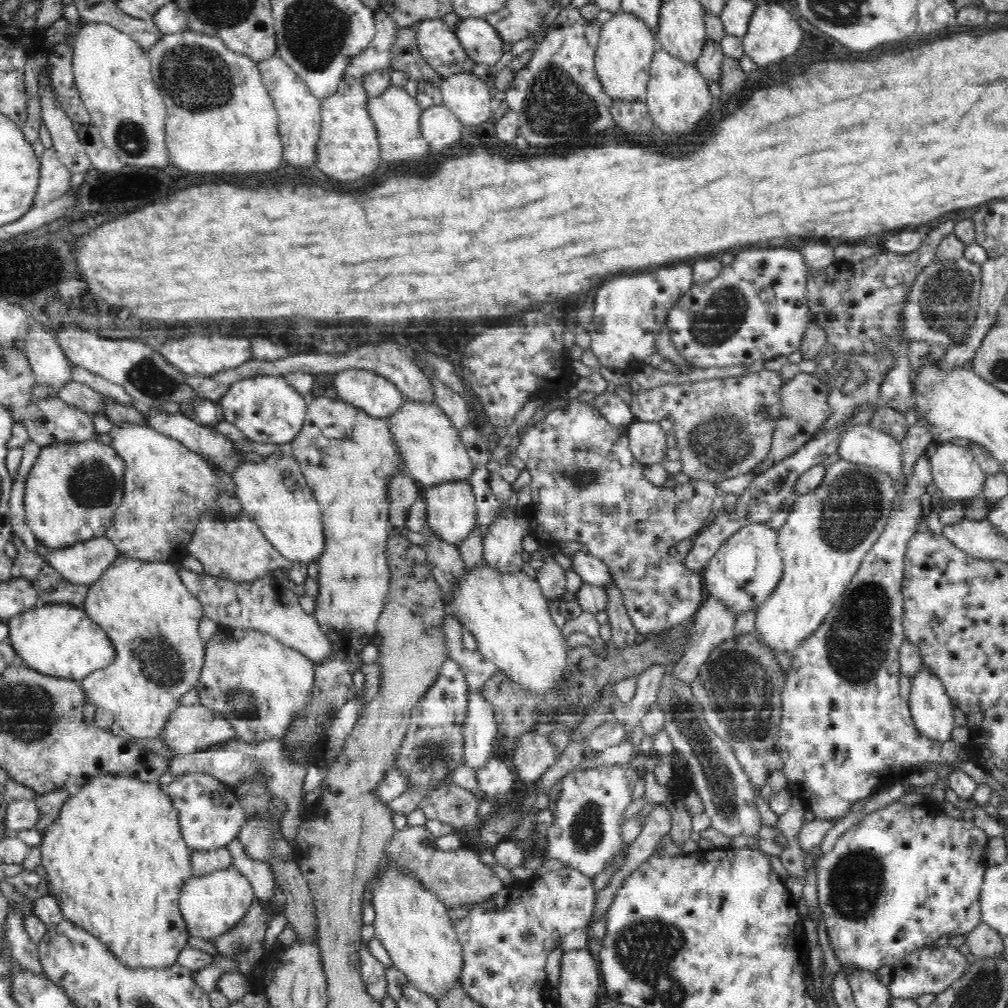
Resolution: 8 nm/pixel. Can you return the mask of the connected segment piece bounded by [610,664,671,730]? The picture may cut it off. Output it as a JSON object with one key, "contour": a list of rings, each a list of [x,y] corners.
{"contour":[[[654,664],[638,674],[632,710],[622,710],[623,705],[618,701],[616,706],[611,706],[612,710],[610,711],[616,712],[616,717],[613,718],[618,718],[617,722],[626,722],[629,730],[640,725],[646,714],[647,706],[656,705],[658,698],[660,698],[660,692],[662,692],[662,686],[664,686],[664,678],[670,674],[671,670],[662,664]]]}

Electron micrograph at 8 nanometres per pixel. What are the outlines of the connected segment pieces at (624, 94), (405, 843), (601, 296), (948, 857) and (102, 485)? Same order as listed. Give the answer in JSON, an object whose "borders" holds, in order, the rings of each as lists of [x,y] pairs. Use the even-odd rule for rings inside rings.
{"borders":[[[[620,10],[602,24],[595,67],[608,95],[618,100],[640,99],[644,101],[650,80],[649,66],[658,49],[656,31],[652,31],[646,21],[636,13]]],[[[407,824],[395,832],[386,848],[385,859],[392,857],[403,868],[413,870],[422,879],[424,888],[436,895],[448,908],[471,908],[474,904],[487,901],[506,887],[502,876],[498,876],[492,866],[484,864],[472,847],[442,851],[436,845],[435,839],[426,825]]],[[[680,267],[656,269],[642,276],[622,276],[598,288],[591,334],[594,338],[590,346],[599,358],[598,365],[616,368],[627,375],[643,365],[643,360],[653,353],[656,333],[665,321],[664,312],[672,308],[672,300],[678,302],[693,286],[692,268]],[[640,312],[644,312],[644,316],[640,316]]],[[[900,801],[888,804],[882,809],[878,809],[866,815],[857,825],[850,827],[842,838],[839,838],[834,848],[826,853],[817,862],[817,892],[819,898],[819,908],[826,924],[831,946],[836,954],[836,958],[844,965],[856,965],[856,967],[876,971],[882,966],[893,966],[900,963],[916,950],[923,947],[939,944],[940,938],[960,938],[971,934],[976,926],[982,924],[980,908],[980,891],[985,878],[987,866],[984,861],[984,854],[988,848],[989,839],[984,832],[974,825],[973,821],[966,821],[963,818],[954,819],[941,814],[930,814],[926,808],[920,804],[906,806]]],[[[96,439],[84,442],[62,441],[43,447],[24,482],[25,520],[28,528],[35,534],[37,542],[51,550],[106,537],[116,510],[122,504],[125,475],[124,460],[112,447]]]]}

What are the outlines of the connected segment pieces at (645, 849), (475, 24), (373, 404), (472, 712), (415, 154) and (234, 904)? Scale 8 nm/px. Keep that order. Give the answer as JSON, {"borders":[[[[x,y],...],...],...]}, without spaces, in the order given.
{"borders":[[[[655,805],[648,817],[642,832],[636,840],[629,846],[627,855],[619,864],[614,876],[606,887],[599,890],[596,896],[596,910],[594,918],[598,918],[611,906],[616,898],[616,894],[622,890],[626,881],[632,874],[635,874],[644,862],[648,862],[655,852],[655,847],[660,844],[663,836],[671,832],[672,828],[672,811],[664,805]]],[[[483,18],[460,20],[453,27],[453,35],[474,70],[481,73],[494,66],[506,49],[497,38],[496,31]]],[[[344,369],[334,374],[333,388],[346,405],[378,420],[394,412],[403,398],[384,377],[358,369]]],[[[476,689],[467,690],[467,706],[462,722],[462,741],[464,741],[461,755],[462,762],[477,769],[481,767],[492,752],[497,736],[497,725],[490,703],[483,694]]],[[[390,85],[381,93],[368,97],[365,100],[364,111],[368,113],[368,119],[372,121],[376,135],[381,159],[384,162],[394,162],[394,160],[405,160],[409,158],[422,158],[428,155],[430,149],[422,139],[418,122],[421,111],[417,105],[416,99],[410,97],[402,89]]],[[[236,865],[200,876],[190,876],[179,890],[179,909],[189,936],[208,940],[213,936],[228,932],[244,918],[256,900],[250,881],[242,876]]]]}

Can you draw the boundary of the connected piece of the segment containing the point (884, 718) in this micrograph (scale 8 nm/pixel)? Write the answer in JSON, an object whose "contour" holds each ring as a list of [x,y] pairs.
{"contour":[[[926,454],[916,462],[914,476],[904,498],[900,498],[900,494],[896,496],[894,516],[886,532],[868,552],[858,574],[839,597],[835,608],[812,635],[798,643],[790,652],[790,668],[786,670],[781,692],[783,715],[778,738],[779,758],[788,777],[787,790],[812,813],[813,820],[842,820],[860,800],[876,792],[876,788],[882,784],[881,778],[888,779],[890,774],[904,768],[914,769],[916,764],[925,762],[957,763],[959,758],[964,758],[964,754],[968,760],[973,759],[968,747],[954,744],[950,740],[940,743],[922,737],[909,715],[908,699],[899,693],[898,677],[901,669],[898,651],[906,640],[902,593],[905,556],[909,540],[918,532],[916,525],[922,514],[920,497],[932,483],[932,465],[930,456]]]}

